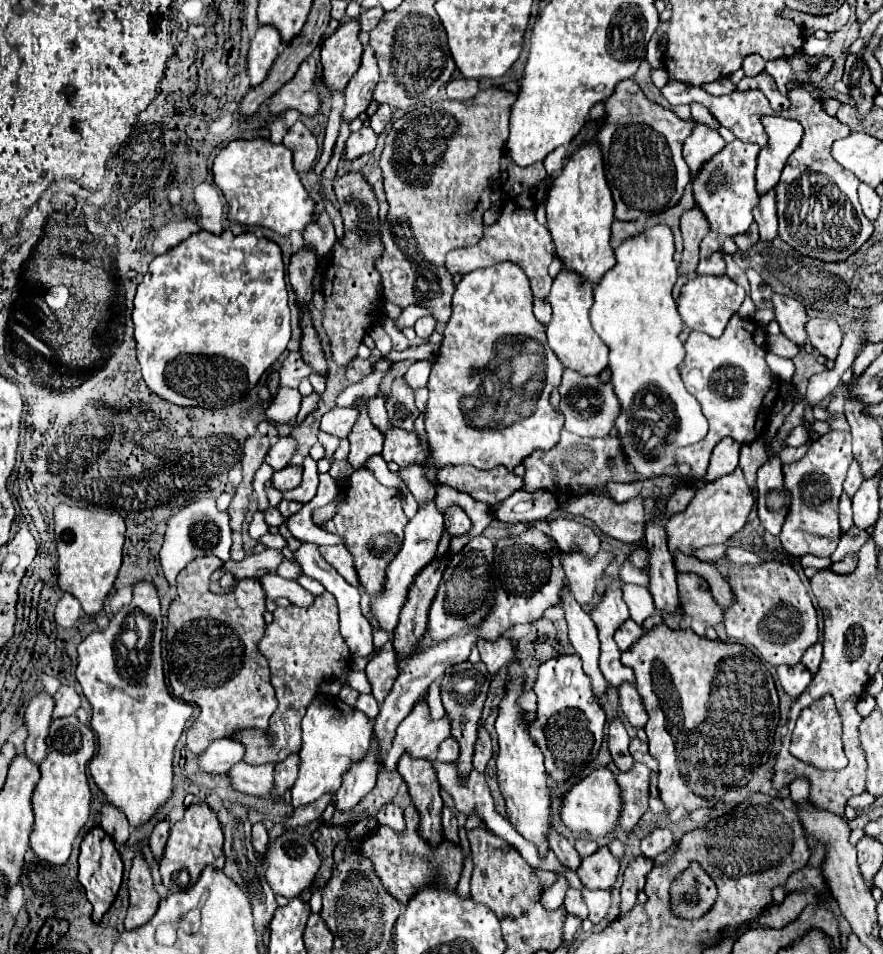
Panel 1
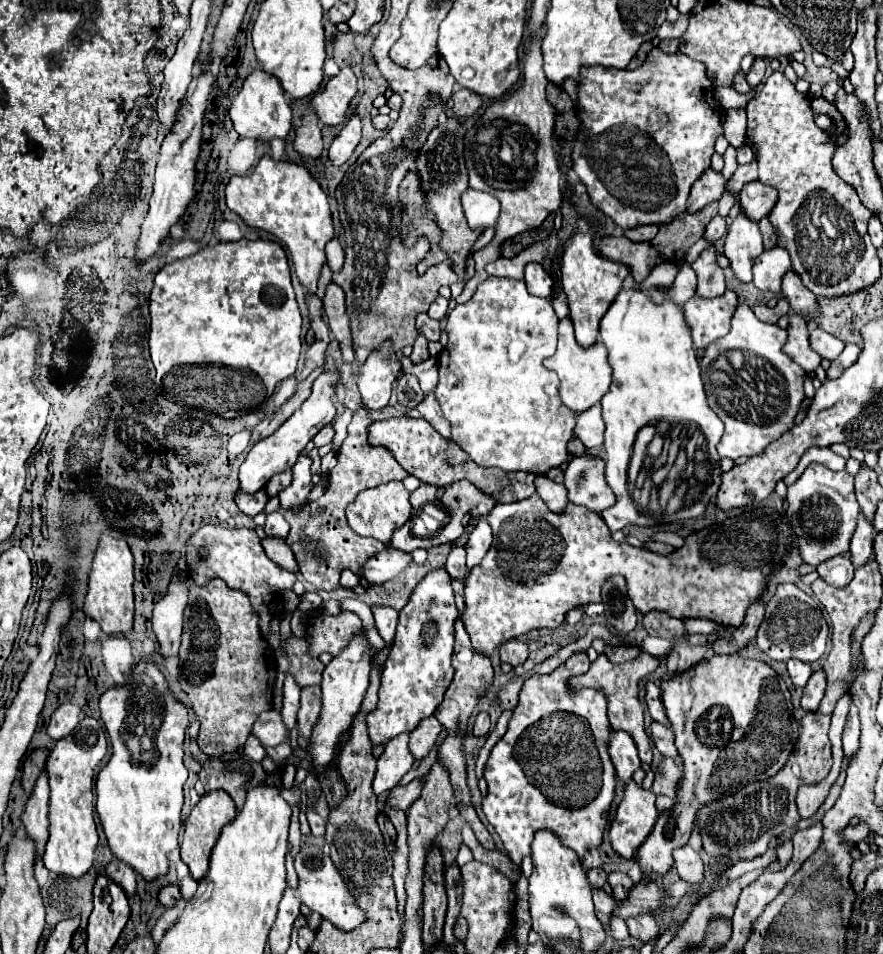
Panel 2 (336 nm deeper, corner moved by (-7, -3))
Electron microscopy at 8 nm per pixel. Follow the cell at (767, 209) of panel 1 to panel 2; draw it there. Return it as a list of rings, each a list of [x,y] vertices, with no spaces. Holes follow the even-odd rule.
[[[789,270],[785,276],[783,276],[783,282],[781,282],[781,290],[787,298],[787,302],[791,304],[791,310],[799,316],[813,316],[819,312],[819,306],[817,306],[817,298],[815,294],[803,286],[803,282],[799,280],[799,276],[795,276],[793,270]]]

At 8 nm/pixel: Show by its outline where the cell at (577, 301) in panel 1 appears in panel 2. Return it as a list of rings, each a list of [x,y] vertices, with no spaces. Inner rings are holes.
[[[569,316],[559,320],[557,352],[551,358],[547,358],[543,364],[545,364],[547,370],[557,372],[559,382],[561,382],[561,386],[559,386],[561,400],[573,412],[583,412],[583,410],[591,408],[593,404],[597,404],[603,398],[603,394],[607,392],[609,384],[611,384],[611,372],[613,370],[611,370],[609,360],[607,360],[607,348],[601,342],[593,344],[591,348],[579,346],[575,336],[573,336],[573,322],[571,322]]]

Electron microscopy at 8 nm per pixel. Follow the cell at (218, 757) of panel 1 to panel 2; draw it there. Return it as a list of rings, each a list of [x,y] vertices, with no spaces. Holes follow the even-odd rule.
[[[277,710],[263,712],[263,716],[259,716],[257,722],[253,724],[251,736],[255,736],[261,742],[261,746],[265,746],[265,748],[281,744],[287,736],[287,730],[281,722],[281,714]]]

